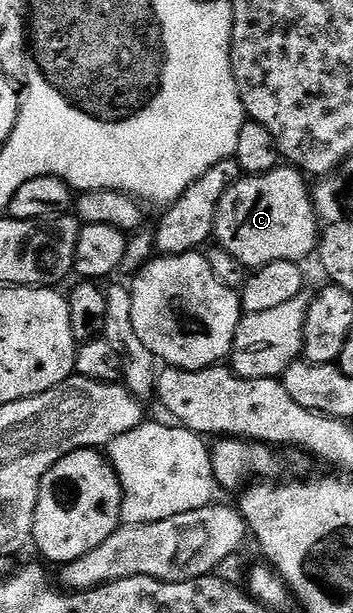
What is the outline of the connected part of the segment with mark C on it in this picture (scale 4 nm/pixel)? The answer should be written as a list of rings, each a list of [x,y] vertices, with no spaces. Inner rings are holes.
[[[278,165],[273,171],[262,175],[245,175],[232,183],[223,193],[223,201],[219,201],[219,209],[215,217],[213,234],[216,246],[227,249],[231,257],[243,261],[247,269],[266,267],[275,261],[291,261],[301,263],[309,254],[319,247],[319,224],[317,210],[313,204],[310,184],[306,176],[292,165]]]

